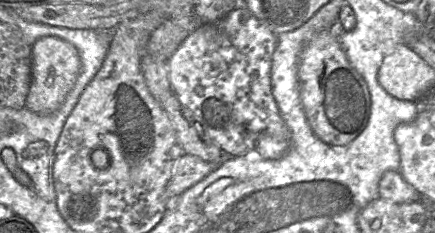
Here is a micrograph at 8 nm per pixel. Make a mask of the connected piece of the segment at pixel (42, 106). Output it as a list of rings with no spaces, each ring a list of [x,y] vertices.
[[[53,36],[36,40],[32,45],[31,54],[32,75],[26,108],[38,115],[48,115],[62,106],[74,87],[81,69],[81,59],[73,44]]]

